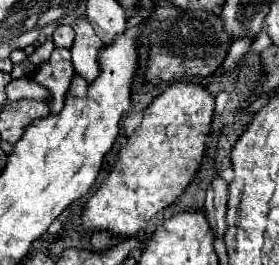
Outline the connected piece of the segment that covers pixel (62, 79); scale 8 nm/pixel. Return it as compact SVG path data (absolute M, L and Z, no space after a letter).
M54 48L50 60L40 64L32 74L32 80L46 86L52 96L48 100L50 112L60 112L64 108L64 96L68 92L72 76L74 68L70 60L70 48Z

